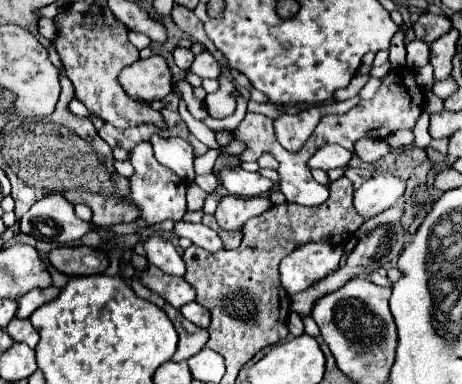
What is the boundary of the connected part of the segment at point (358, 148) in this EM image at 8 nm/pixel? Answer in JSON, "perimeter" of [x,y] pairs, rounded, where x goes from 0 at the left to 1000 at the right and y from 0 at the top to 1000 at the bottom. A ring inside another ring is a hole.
{"perimeter":[[[779,362],[771,378],[766,378],[766,404],[792,424],[810,424],[818,414],[827,414],[831,404],[844,398],[844,383],[835,367],[818,367],[818,362]]]}

